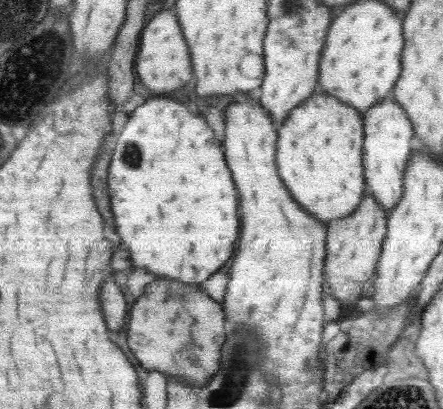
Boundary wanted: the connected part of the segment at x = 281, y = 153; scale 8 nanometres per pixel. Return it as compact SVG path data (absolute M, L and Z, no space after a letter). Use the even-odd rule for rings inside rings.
M317 90L288 112L288 118L277 126L277 134L277 176L293 200L325 225L350 216L365 198L367 188L361 158L363 116L352 106Z

